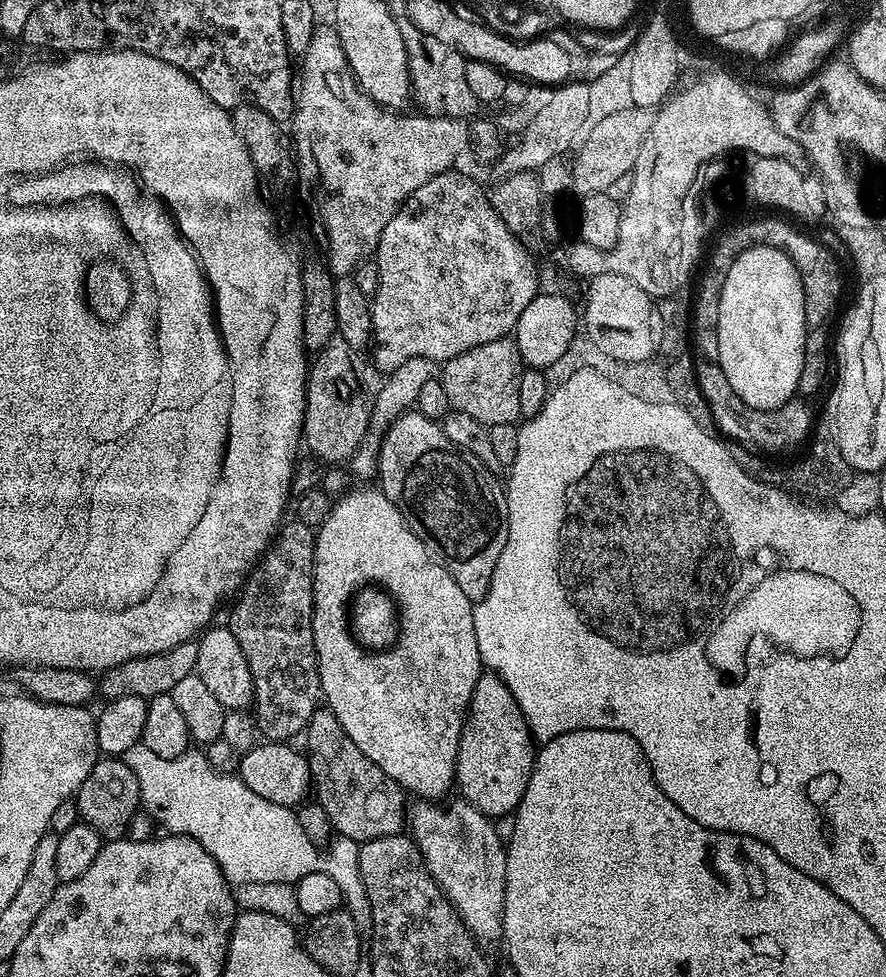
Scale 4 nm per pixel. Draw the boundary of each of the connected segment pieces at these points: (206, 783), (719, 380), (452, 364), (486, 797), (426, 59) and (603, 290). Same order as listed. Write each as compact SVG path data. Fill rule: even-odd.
M143 742L130 746L122 757L123 762L134 772L140 787L141 805L155 819L165 833L173 836L188 836L197 840L206 851L218 862L224 877L229 885L239 886L253 884L254 882L282 882L292 884L295 874L306 872L325 872L338 882L340 893L344 896L346 910L354 918L361 934L367 933L372 927L372 911L370 898L366 898L366 886L362 882L362 874L358 866L360 844L355 840L337 835L327 845L325 852L319 852L317 841L307 836L306 830L299 825L297 813L291 808L281 804L266 802L266 798L258 798L254 790L250 790L240 780L239 775L219 772L210 766L207 755L203 751L189 750L183 752L178 758L158 758L150 746Z
M704 364L704 368L695 368L695 373L699 399L708 403L717 432L724 440L733 445L741 444L742 447L753 448L756 452L788 452L791 448L798 447L800 443L804 444L813 435L814 410L812 414L811 406L806 401L800 400L801 398L793 398L785 402L780 407L780 416L748 416L750 406L746 406L742 402L742 398L738 398L738 394L734 394L730 382L726 382L726 374L716 372L716 368L708 368L708 364Z
M505 338L474 346L443 365L442 383L451 407L470 414L486 426L498 423L516 424L521 419L520 384L526 370L515 339Z
M485 671L474 686L456 755L455 787L459 795L489 818L511 817L526 794L538 748L518 702L495 672Z
M438 38L406 39L408 69L412 75L412 94L415 103L420 103L429 116L451 116L453 118L472 118L478 109L478 101L466 83L466 58L458 50L438 42Z
M600 274L587 283L586 300L584 308L582 304L582 322L586 324L587 337L596 338L598 344L613 357L620 358L640 358L646 356L652 348L652 338L648 335L654 326L654 300L640 286L635 286L624 275ZM618 322L618 328L616 328ZM616 332L626 332L626 334L616 334Z

